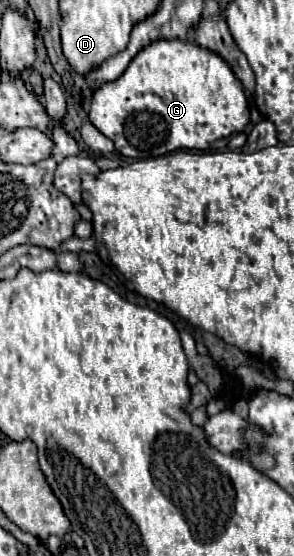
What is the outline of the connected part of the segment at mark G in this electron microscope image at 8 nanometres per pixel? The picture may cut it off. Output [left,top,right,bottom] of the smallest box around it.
[88,40,250,160]

